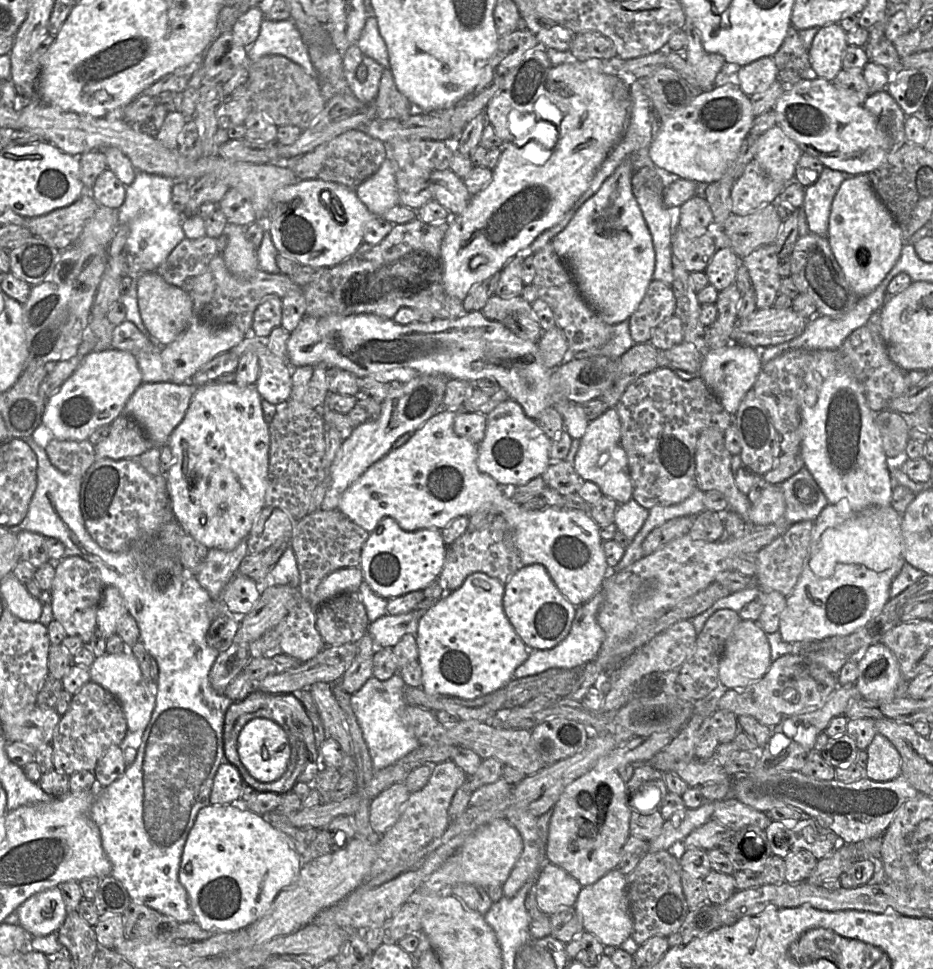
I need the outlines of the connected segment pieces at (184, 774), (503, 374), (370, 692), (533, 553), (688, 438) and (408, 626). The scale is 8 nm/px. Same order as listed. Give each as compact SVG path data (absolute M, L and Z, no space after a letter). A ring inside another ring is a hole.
M32 437L22 439L37 456L37 487L24 520L8 529L16 535L21 531L30 531L56 538L65 546L64 557L76 555L94 565L105 587L115 586L119 589L127 612L138 624L140 640L158 665L155 707L142 733L136 758L121 777L107 787L99 788L99 794L91 807L91 818L99 828L103 849L112 866L110 875L123 884L132 902L152 908L178 923L194 921L187 892L179 882L178 872L188 834L198 811L210 805L214 776L219 766L225 762L223 729L230 701L210 685L209 672L220 652L210 647L206 641L212 622L219 616L219 605L199 584L193 573L182 574L164 591L157 590L146 578L145 554L136 550L111 552L100 547L87 531L80 507L80 490L84 477L60 472L50 462L44 448Z
M481 310L464 311L455 319L419 320L409 324L399 324L372 313L321 318L305 315L290 332L286 349L292 368L323 364L382 383L407 383L422 375L440 375L471 383L494 377L531 419L536 419L547 407L553 407L561 414L564 429L573 439L581 439L590 423L579 403L551 404L550 376L554 369L544 365L538 342L519 338L502 323L486 318Z
M398 672L388 680L379 680L372 675L358 691L351 695L351 706L369 749L374 772L390 766L420 746L413 732L404 724L405 707L413 705L405 701L405 687L406 684Z
M461 409L442 410L427 420L412 433L410 439L401 447L391 449L383 458L371 465L342 494L338 510L355 523L371 533L379 521L390 516L405 531L425 528L444 529L459 516L470 516L484 504L492 504L507 521L513 534L513 540L519 551L522 564L541 564L563 596L575 607L579 607L602 590L606 577L611 572L603 550L599 525L590 513L581 510L554 508L544 510L526 510L509 497L510 488L504 488L494 478L478 469L478 445L454 432L453 424Z
M667 367L640 376L628 386L615 407L621 422L621 445L628 457L633 499L647 510L681 503L693 493L697 488L695 451L700 433L708 427L725 432L733 418L700 376L686 381Z
M413 612L385 614L370 623L368 633L377 648L393 648L405 634L416 634L418 621Z

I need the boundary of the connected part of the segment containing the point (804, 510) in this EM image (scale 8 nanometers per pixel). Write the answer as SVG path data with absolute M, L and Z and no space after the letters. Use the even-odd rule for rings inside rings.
M806 467L782 482L780 488L786 504L782 522L788 524L815 521L822 510L830 504Z

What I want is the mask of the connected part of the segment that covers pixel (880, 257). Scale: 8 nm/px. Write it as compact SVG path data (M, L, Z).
M867 174L854 175L841 184L832 203L827 238L847 282L859 298L882 282L903 247L901 229L875 193Z

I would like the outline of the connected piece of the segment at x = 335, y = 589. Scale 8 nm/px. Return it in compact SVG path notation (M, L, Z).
M360 567L338 569L322 580L313 595L313 601L310 603L317 609L321 604L339 594L359 592L363 580L364 576Z

